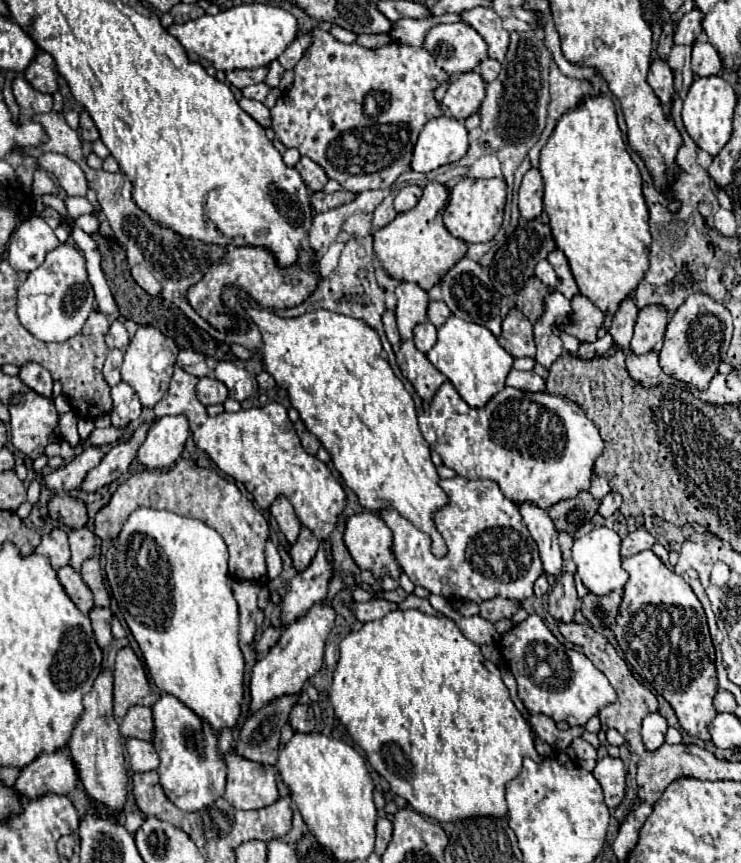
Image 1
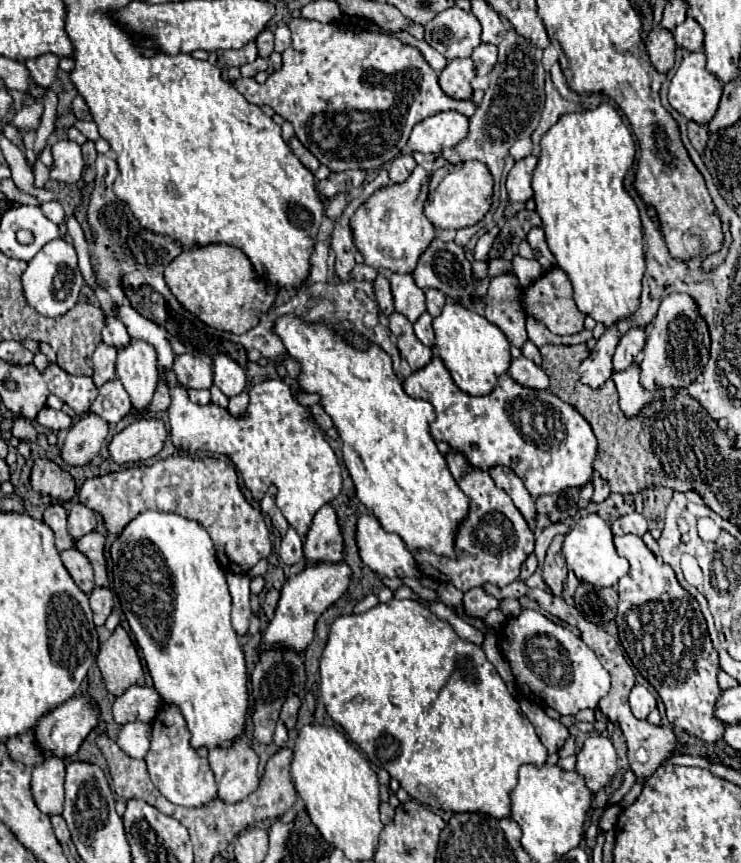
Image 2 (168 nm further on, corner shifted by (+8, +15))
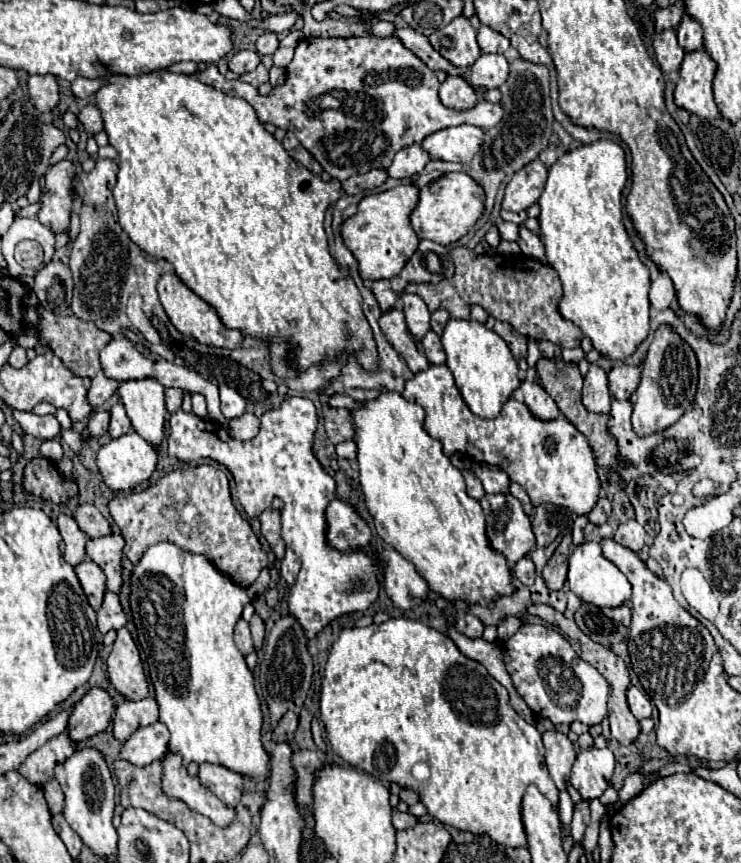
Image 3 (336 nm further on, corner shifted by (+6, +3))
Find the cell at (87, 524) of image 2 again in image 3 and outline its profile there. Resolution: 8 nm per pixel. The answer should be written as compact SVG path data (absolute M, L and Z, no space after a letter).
M82 504L78 506L78 510L74 512L74 520L80 526L80 530L92 540L92 538L100 538L100 536L108 536L110 534L110 524L108 520L98 512L96 506L92 504Z

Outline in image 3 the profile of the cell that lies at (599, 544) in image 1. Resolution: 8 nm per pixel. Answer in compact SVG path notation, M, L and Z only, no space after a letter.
M582 542L582 544L574 546L574 550L568 558L568 584L576 596L580 596L584 602L596 604L600 608L620 606L628 600L628 596L632 592L628 578L608 558L604 558L602 546L596 542Z

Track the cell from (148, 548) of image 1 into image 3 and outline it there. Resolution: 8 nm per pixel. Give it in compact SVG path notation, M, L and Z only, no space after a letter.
M156 542L152 544L144 556L134 564L132 568L132 574L130 574L130 596L128 596L128 602L130 602L130 610L132 610L132 618L134 618L134 626L138 630L138 642L146 654L146 662L148 662L148 668L150 668L150 678L152 678L152 684L154 684L154 692L156 692L156 702L158 702L158 708L160 708L160 722L166 724L166 728L170 730L170 744L168 748L170 750L176 750L182 754L184 758L184 764L188 766L190 762L210 762L210 764L220 764L220 766L226 766L234 772L240 772L244 776L254 776L256 780L264 780L266 778L266 772L268 772L268 764L270 764L270 756L268 752L264 750L262 742L260 742L260 732L262 732L262 710L260 710L260 700L256 696L256 690L254 690L254 678L252 678L252 672L250 668L246 666L244 662L244 656L242 652L236 648L234 644L234 638L232 638L232 632L234 632L234 626L242 614L242 608L250 602L248 594L244 588L236 586L232 580L228 580L228 576L224 576L220 570L216 570L210 560L202 554L192 554L188 550L182 550L180 546L176 546L174 542Z

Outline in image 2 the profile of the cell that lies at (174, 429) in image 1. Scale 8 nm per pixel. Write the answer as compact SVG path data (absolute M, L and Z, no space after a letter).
M136 420L124 430L112 436L108 452L116 464L142 462L156 456L166 440L166 428L162 420Z

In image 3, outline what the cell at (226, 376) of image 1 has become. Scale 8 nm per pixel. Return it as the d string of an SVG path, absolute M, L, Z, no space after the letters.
M220 384L220 402L222 402L222 414L232 420L244 414L246 400L228 384Z

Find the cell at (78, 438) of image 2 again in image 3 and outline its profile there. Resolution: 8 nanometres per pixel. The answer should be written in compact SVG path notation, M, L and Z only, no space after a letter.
M96 410L90 420L88 420L88 432L90 436L104 436L108 432L108 422L110 422L110 416L106 410Z

